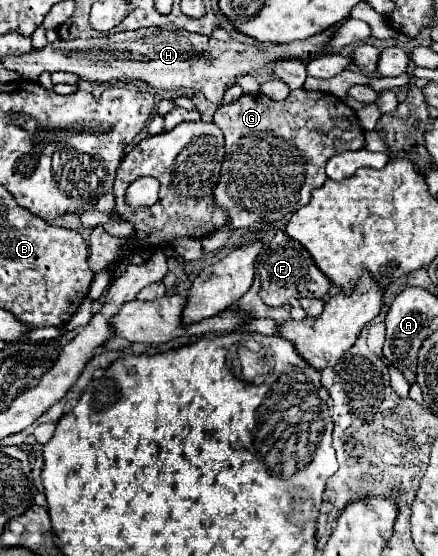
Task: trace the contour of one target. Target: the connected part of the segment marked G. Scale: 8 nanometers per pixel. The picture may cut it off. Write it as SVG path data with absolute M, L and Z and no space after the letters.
M297 89L297 91L291 91L291 95L285 99L285 101L271 101L267 99L265 95L261 93L255 93L255 95L243 95L239 97L235 103L231 105L223 105L215 111L213 115L213 121L215 125L223 131L225 135L225 151L227 151L227 157L223 159L223 167L221 167L221 179L215 187L215 203L225 207L229 211L229 223L227 227L233 227L233 229L239 229L239 227L257 227L257 225L265 225L265 223L273 223L273 221L281 221L285 215L293 215L299 207L307 205L309 203L309 197L311 197L311 191L315 187L321 187L327 179L325 175L325 163L331 155L337 155L337 153L343 153L343 151L357 151L357 149L363 149L363 127L355 115L355 111L343 103L339 97L331 95L331 93L321 93L321 91L307 91L307 89Z

